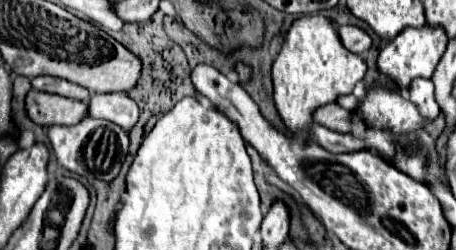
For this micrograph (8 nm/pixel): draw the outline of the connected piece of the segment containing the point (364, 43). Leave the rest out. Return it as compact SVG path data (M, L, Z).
M340 26L338 28L338 36L342 38L342 46L348 50L348 52L354 52L358 56L364 56L364 52L370 48L372 40L370 36L356 28L356 26Z

